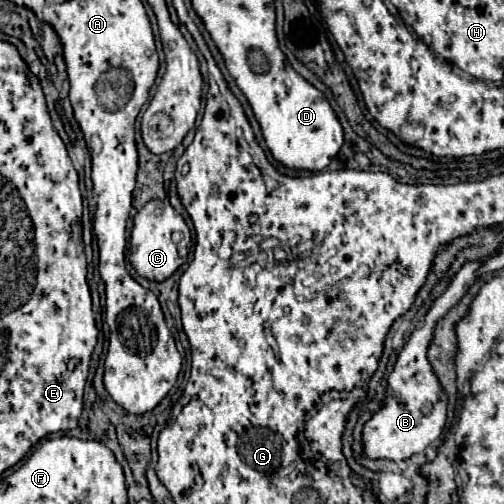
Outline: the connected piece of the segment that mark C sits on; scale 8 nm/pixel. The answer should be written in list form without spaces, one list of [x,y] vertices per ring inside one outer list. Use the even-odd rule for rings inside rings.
[[[153,199],[135,215],[129,243],[131,248],[129,261],[131,261],[133,269],[149,281],[165,281],[181,267],[183,261],[179,257],[179,251],[186,248],[186,245],[187,249],[188,245],[191,245],[191,232],[185,219],[171,207],[171,203],[167,199],[163,199],[163,201]],[[175,231],[183,233],[183,239],[179,243],[174,243],[171,239],[171,235]]]

